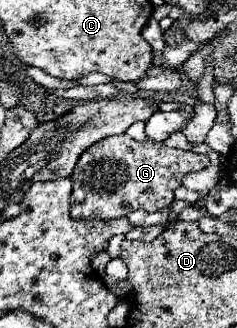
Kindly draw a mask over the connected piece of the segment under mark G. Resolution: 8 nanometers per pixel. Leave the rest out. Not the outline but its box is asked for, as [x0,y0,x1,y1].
[71,134,209,220]

